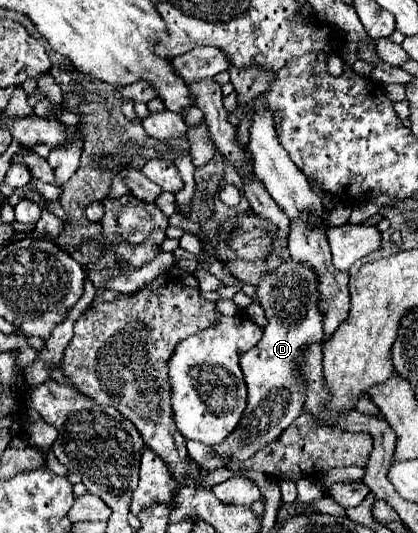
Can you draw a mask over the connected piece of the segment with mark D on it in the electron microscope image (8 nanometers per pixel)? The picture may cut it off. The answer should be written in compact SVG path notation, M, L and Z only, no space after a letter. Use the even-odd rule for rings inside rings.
M287 260L281 262L279 268L263 272L257 284L257 304L265 310L267 326L263 328L263 338L259 344L241 356L241 370L245 374L249 400L243 412L243 418L235 432L227 438L227 442L211 448L207 444L187 440L189 458L193 458L203 470L223 468L223 458L235 456L237 460L245 460L259 446L275 440L299 414L305 410L307 400L307 380L299 376L299 366L305 360L305 352L311 344L319 344L323 340L323 310L319 308L319 280L311 280L311 266ZM215 450L215 456L209 452Z

